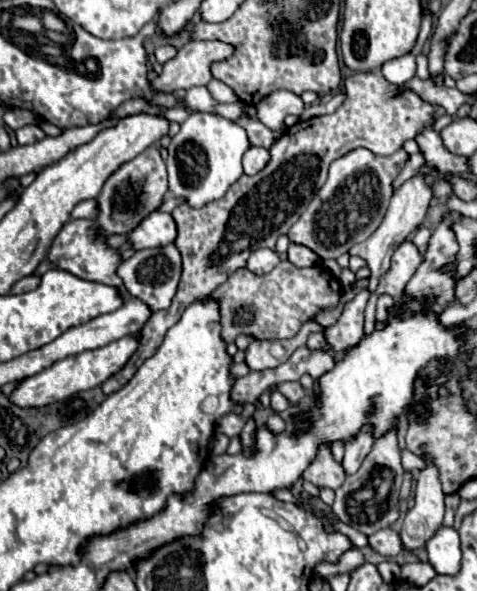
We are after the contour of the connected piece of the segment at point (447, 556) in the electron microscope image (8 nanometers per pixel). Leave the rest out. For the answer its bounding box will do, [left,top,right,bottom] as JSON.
[425,526,461,574]

